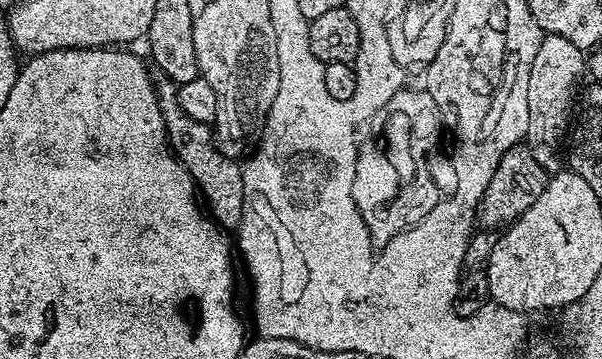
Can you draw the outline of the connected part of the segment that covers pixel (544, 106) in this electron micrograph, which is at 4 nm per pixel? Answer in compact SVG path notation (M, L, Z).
M545 34L540 48L530 64L528 79L528 131L525 142L533 151L536 161L548 173L557 172L561 165L557 159L558 147L567 136L572 116L572 99L576 83L586 69L585 52L563 36Z

